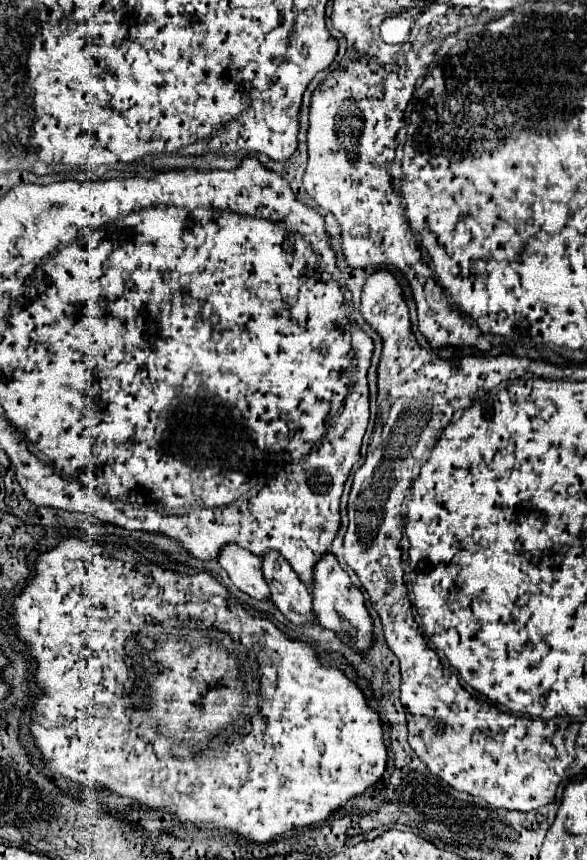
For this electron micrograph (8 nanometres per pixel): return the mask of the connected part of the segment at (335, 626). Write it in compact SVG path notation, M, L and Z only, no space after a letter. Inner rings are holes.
M331 551L323 553L323 557L315 563L313 573L315 575L313 575L311 595L313 595L313 613L315 613L317 621L327 629L333 629L339 635L345 635L345 639L351 643L353 649L365 651L371 643L373 623L371 623L371 617L365 609L361 589L351 583L349 575L341 569L337 557Z

